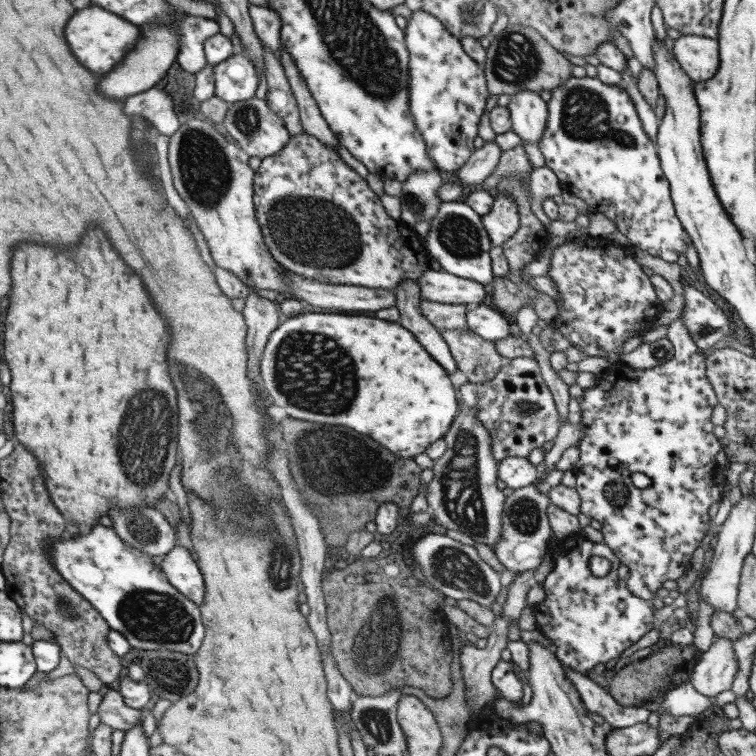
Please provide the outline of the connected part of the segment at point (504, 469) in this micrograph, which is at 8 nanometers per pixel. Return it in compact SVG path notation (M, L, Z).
M509 456L497 463L496 478L513 490L531 484L538 475L535 465L531 464L527 458Z

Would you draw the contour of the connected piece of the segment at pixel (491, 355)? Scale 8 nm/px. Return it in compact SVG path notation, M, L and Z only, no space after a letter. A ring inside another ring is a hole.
M443 329L439 332L447 343L456 368L470 383L483 384L491 380L506 361L495 350L493 341L477 336L469 329Z

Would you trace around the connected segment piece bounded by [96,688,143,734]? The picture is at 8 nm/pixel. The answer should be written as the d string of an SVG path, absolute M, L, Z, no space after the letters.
M107 688L101 695L96 709L101 724L122 730L125 734L129 728L134 727L135 723L141 722L141 716L143 716L141 709L129 708L122 701L119 692Z

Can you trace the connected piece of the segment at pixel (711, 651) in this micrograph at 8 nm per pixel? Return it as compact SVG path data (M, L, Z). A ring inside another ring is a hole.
M716 636L706 652L702 652L692 666L688 680L705 696L715 696L730 690L737 661L733 655L733 641Z

